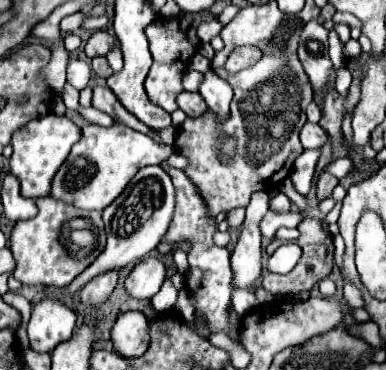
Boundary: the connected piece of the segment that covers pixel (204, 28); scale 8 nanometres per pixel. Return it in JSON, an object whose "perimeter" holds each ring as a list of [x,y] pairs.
{"perimeter":[[[208,20],[206,24],[204,24],[204,22],[200,24],[200,28],[198,28],[198,36],[200,36],[202,42],[210,42],[214,36],[220,34],[222,28],[224,28],[224,26],[222,26],[218,20]]]}

